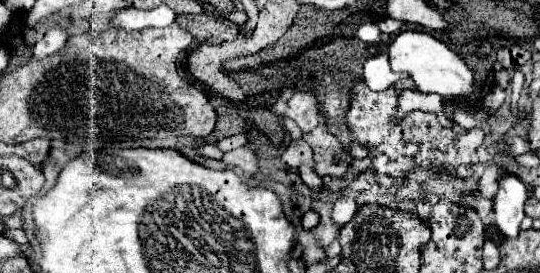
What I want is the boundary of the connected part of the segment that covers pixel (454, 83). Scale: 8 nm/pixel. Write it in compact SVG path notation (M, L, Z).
M401 31L389 45L389 63L393 71L407 71L419 91L439 93L445 105L453 105L473 93L473 71L455 51L427 31Z

